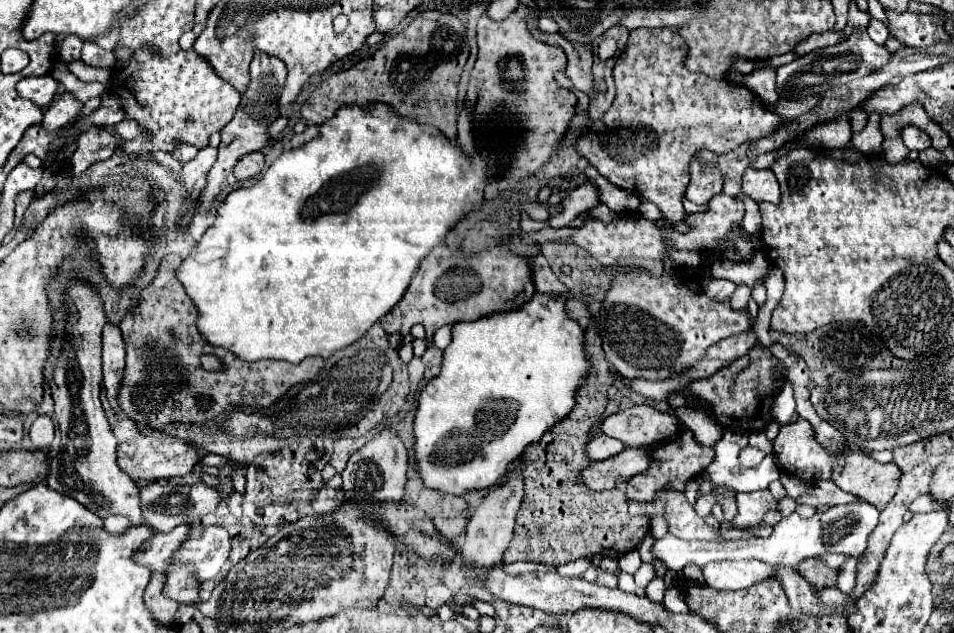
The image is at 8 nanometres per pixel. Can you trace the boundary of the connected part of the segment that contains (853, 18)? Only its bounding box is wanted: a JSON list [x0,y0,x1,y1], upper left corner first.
[843,2,869,38]

